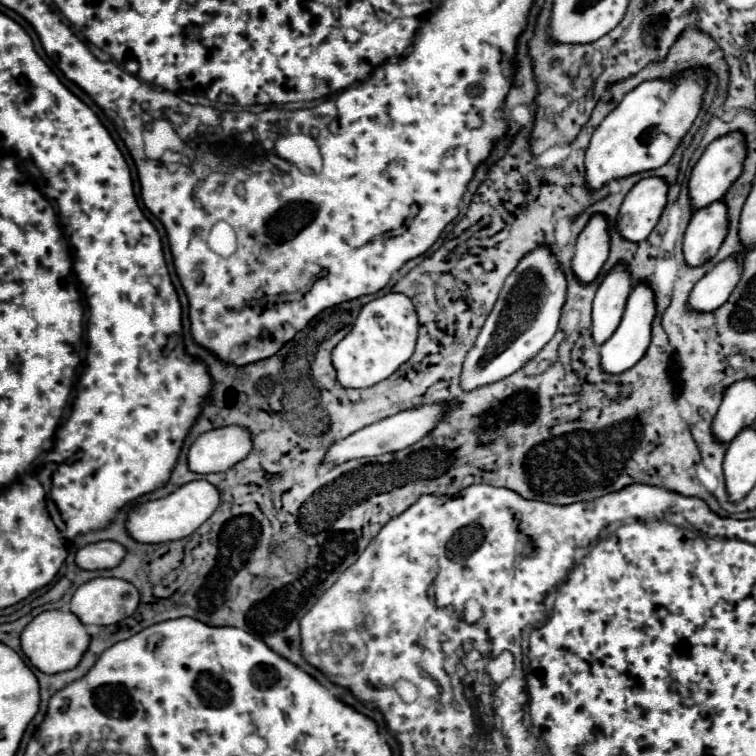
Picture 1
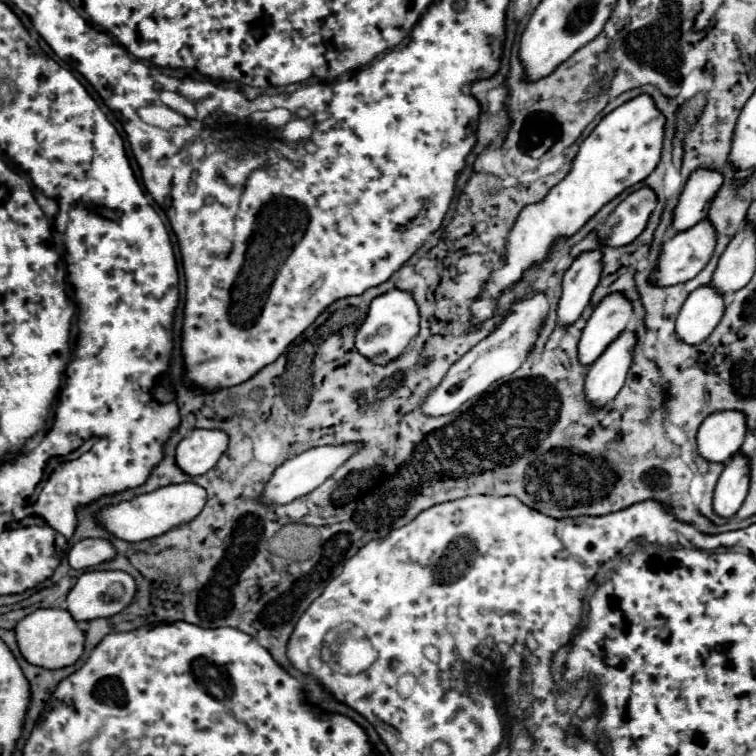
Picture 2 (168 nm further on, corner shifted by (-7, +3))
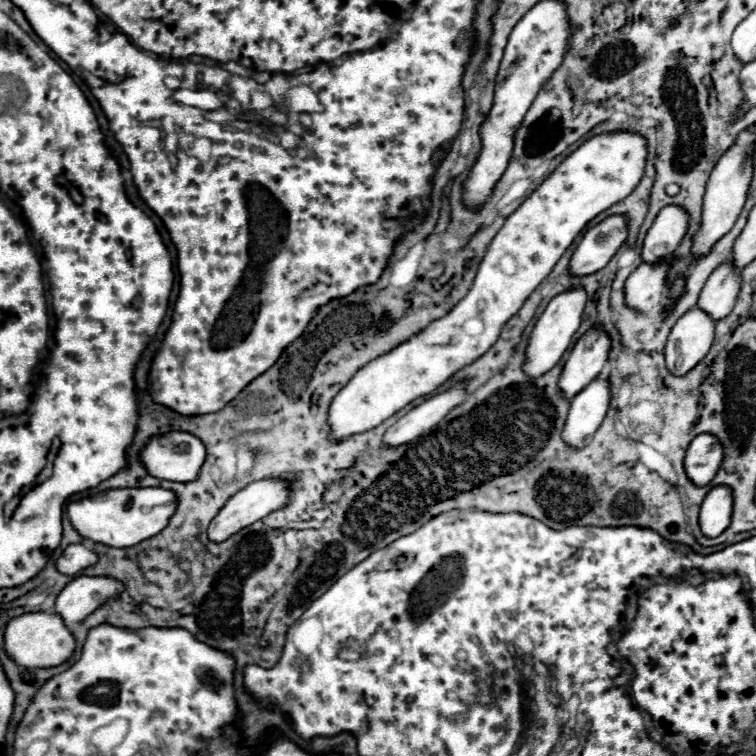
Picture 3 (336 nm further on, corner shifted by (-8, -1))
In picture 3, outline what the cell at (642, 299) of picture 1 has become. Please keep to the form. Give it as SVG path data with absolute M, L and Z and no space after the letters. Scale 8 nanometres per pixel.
M598 376L582 392L572 398L568 420L564 426L564 442L580 448L588 436L592 436L602 424L610 406L610 382Z

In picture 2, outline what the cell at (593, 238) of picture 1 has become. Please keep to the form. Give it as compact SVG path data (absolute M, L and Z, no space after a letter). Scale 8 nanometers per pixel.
M583 252L563 276L563 292L557 304L557 324L571 326L587 308L591 294L601 278L601 254Z

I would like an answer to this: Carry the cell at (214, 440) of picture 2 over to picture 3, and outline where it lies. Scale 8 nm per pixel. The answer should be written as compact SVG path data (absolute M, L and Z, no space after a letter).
M168 432L146 444L142 462L156 478L192 482L206 462L206 446L190 432Z

